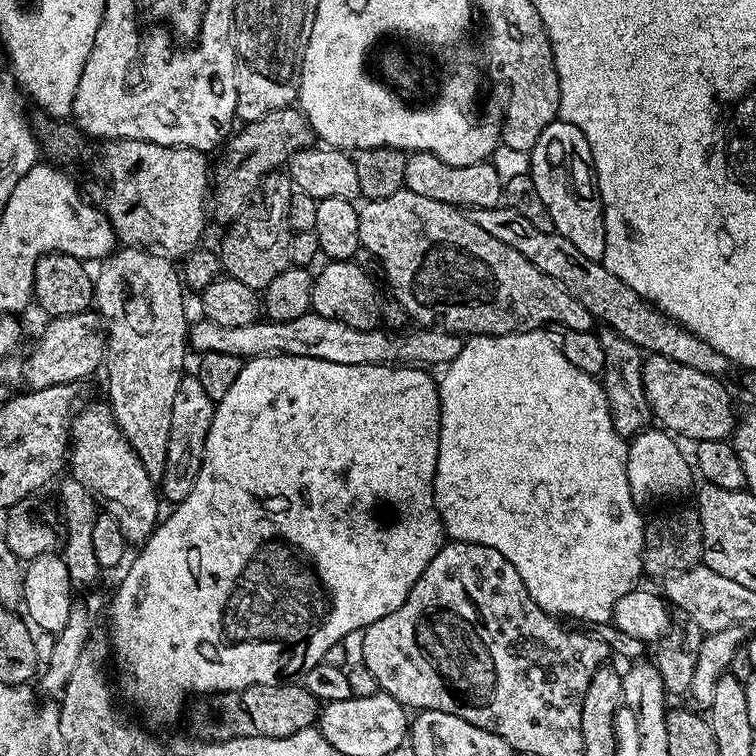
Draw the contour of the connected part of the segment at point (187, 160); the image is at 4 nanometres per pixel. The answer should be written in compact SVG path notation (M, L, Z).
M118 140L107 145L108 153L101 158L100 164L92 168L92 180L96 183L96 188L100 191L99 207L102 209L104 217L112 223L112 229L116 231L116 239L121 245L130 248L147 248L155 250L169 258L183 258L189 252L197 251L200 239L204 236L204 223L209 223L210 212L210 164L208 168L208 156L205 153L193 148L171 148L166 145L156 145L154 142L145 140Z

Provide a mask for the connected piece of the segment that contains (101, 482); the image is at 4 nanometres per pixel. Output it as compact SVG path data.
M107 403L88 404L79 412L80 409L70 420L70 451L66 464L71 479L77 480L97 505L116 519L129 545L143 545L162 516L160 500L156 497L157 485L146 474L130 442L126 442Z

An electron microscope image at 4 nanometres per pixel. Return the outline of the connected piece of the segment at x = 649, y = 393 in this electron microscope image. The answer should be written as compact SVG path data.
M649 355L644 361L642 370L642 384L645 387L646 400L653 417L658 421L661 429L667 430L677 438L685 436L689 442L698 440L728 440L736 431L738 411L732 405L732 396L724 385L723 379L702 374L702 370L694 370L694 366L686 366L682 362L674 362L674 358Z

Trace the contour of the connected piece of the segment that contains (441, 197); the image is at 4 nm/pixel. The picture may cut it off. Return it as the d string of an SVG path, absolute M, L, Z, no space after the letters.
M413 152L408 156L404 187L414 194L422 194L422 198L454 204L461 210L499 208L504 198L504 182L490 162L474 166L450 166L432 152Z

